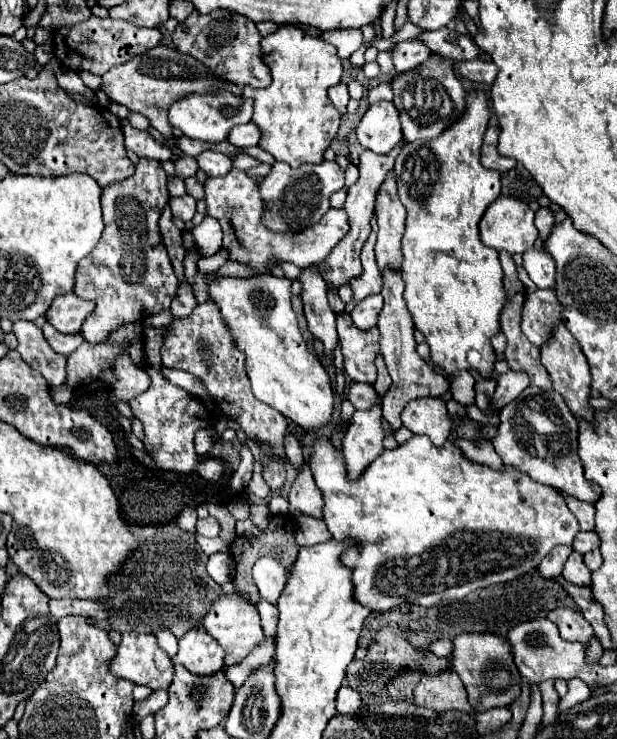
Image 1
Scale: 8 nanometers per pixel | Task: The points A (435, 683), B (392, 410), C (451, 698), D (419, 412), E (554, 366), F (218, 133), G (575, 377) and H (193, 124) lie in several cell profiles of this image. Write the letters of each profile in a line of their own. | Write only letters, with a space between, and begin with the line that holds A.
A C
B
D
E G
F H

